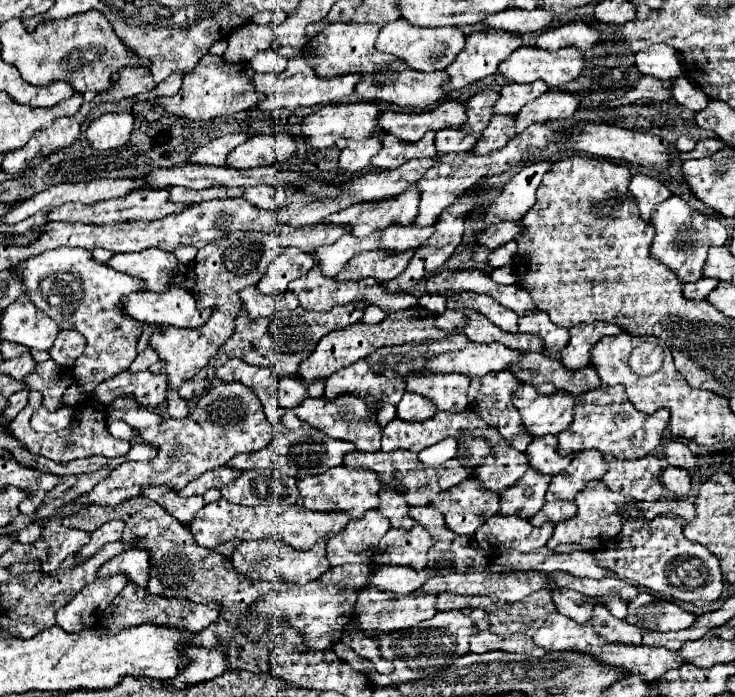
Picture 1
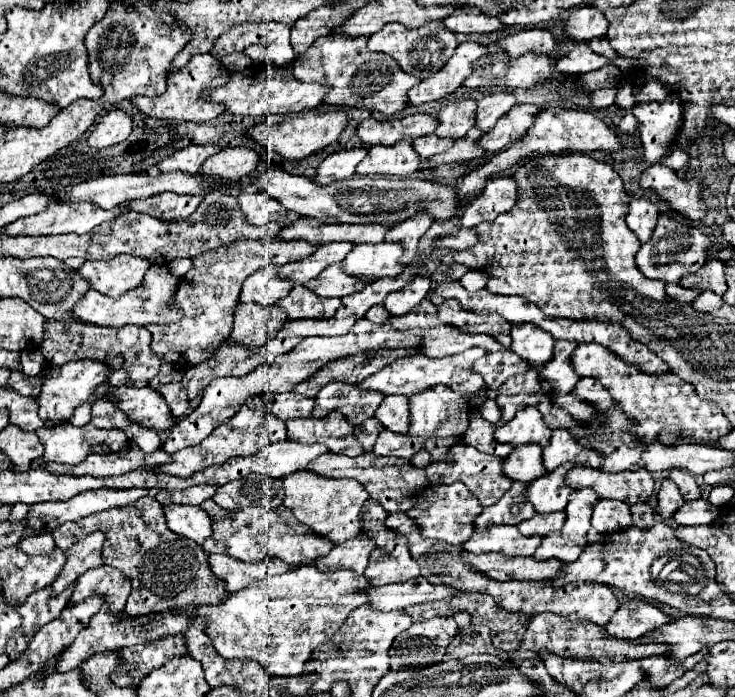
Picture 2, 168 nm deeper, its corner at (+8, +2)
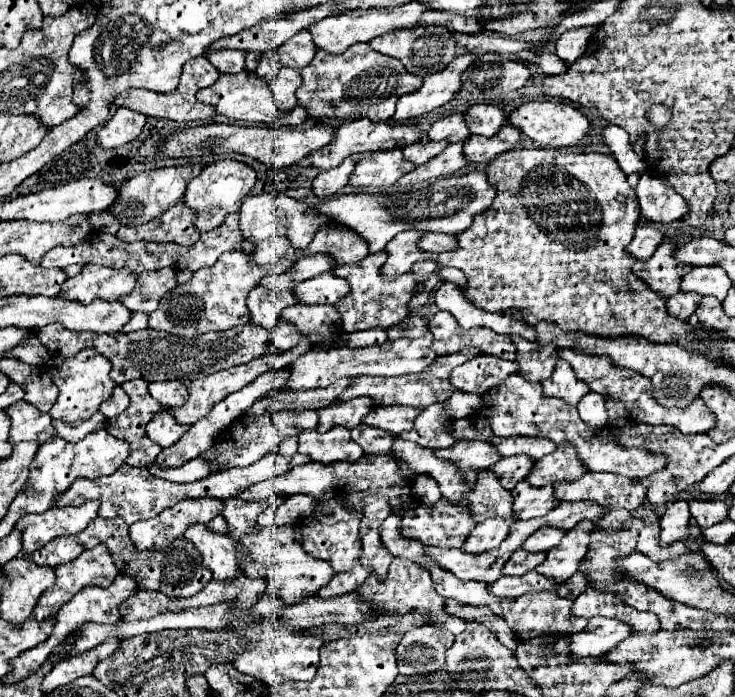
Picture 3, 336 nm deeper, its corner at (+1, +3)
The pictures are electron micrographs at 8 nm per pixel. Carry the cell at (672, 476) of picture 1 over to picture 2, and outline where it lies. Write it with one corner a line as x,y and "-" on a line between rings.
665,478
661,482
661,488
657,492
657,512
663,516
663,518
669,518
673,516
673,512
677,512
677,508
683,504
683,494
677,490
677,486

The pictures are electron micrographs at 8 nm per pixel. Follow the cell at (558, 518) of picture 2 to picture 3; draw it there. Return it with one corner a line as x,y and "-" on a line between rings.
542,527
538,529
532,537
528,537
522,547
526,551
532,551
532,553
538,553
538,551
550,551
552,547
556,547
560,543
560,539
564,537
564,531
560,529
554,529
554,527

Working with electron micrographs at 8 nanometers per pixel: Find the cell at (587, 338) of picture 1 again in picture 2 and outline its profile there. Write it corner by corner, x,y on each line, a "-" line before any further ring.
565,340
555,342
553,360
549,360
541,372
541,388
547,394
563,396
575,388
579,374
575,374
569,362
575,348
577,348
577,342
565,342

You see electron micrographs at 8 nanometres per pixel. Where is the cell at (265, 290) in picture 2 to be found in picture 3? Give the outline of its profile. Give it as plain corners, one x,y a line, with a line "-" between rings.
258,285
248,295
250,321
264,329
272,329
278,323
280,313
294,303
296,299
292,291
272,291
268,287

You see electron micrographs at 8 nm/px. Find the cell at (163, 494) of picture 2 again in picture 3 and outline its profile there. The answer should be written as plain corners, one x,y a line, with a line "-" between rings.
194,499
180,501
172,509
164,509
158,517
138,521
130,527
130,537
140,551
166,551
176,539
184,537
184,529
194,523
208,525
222,513
220,499

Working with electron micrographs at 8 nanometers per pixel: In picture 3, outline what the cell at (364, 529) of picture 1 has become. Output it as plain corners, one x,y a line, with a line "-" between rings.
358,561
354,565
354,569
350,569
348,573
338,573
330,579
330,583
326,587
320,589
320,597
328,599
328,597
338,597
344,593
352,593
360,587
360,583
366,581
366,577
370,575
370,569
364,569

